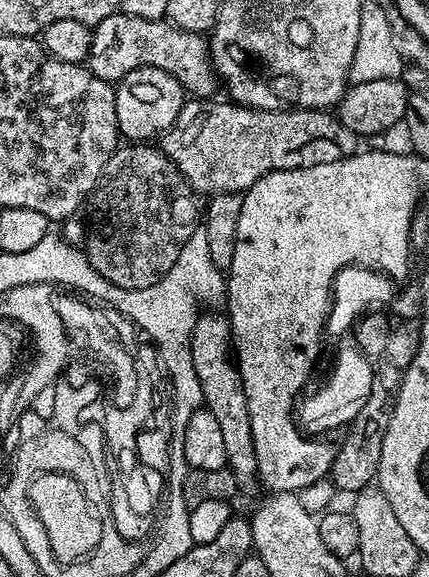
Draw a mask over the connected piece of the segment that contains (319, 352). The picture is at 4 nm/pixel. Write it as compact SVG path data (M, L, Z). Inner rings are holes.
M346 260L346 264L338 264L334 272L330 272L330 281L326 284L326 308L322 311L322 324L318 324L318 340L320 344L314 344L314 356L310 356L310 368L306 368L306 376L302 376L302 384L294 388L294 396L290 396L290 412L286 412L286 420L290 420L290 428L294 428L294 436L306 444L319 444L328 450L335 450L335 441L329 434L333 428L349 425L358 417L363 401L358 400L358 392L369 394L374 385L374 373L376 371L375 353L364 350L360 346L362 330L354 324L349 324L341 330L340 342L332 342L332 330L330 323L332 313L335 310L335 291L337 278L350 268L375 273L383 277L393 286L403 283L399 276L394 276L390 268L382 268L382 264L366 264L366 260Z

